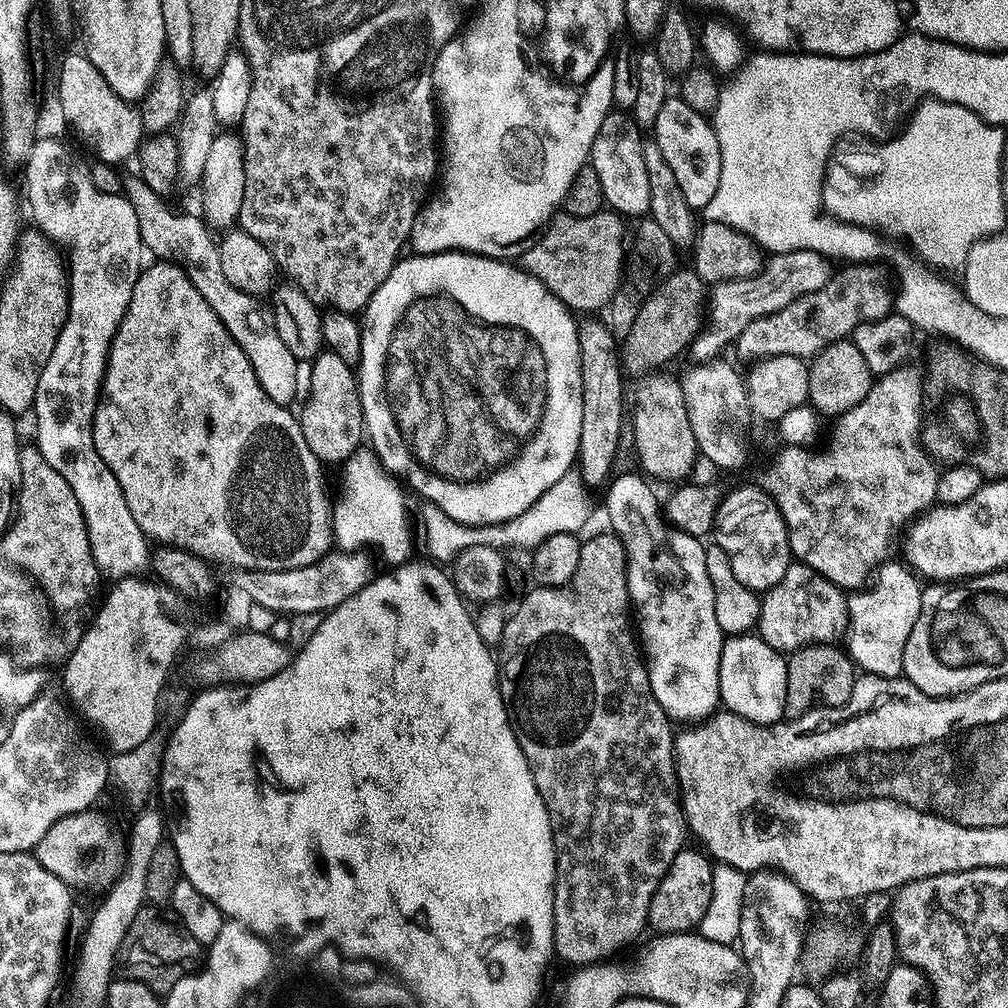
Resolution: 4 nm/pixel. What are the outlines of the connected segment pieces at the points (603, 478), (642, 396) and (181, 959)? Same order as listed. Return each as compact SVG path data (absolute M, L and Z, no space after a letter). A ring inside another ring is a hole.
M588 318L588 320L579 325L578 328L578 342L580 343L580 373L582 374L582 438L578 442L578 454L576 455L576 464L578 465L578 475L581 483L584 484L585 489L592 490L592 488L603 489L609 483L610 477L613 475L612 463L616 460L616 451L620 448L620 435L625 435L626 432L626 408L624 412L624 382L626 376L621 369L620 358L618 355L618 340L612 337L612 332L604 324L599 324L598 321L592 320L596 318Z
M652 374L641 383L641 388L636 392L636 404L640 408L631 409L630 412L630 436L636 443L636 456L640 459L643 475L656 480L676 480L672 482L684 482L691 477L692 467L694 467L698 457L694 430L690 428L690 414L686 410L684 401L684 390L677 380L663 380L662 375Z
M145 907L134 922L130 922L130 930L126 930L126 938L122 938L118 953L118 972L123 979L137 980L157 994L167 994L184 976L201 967L206 952L179 923L168 921L156 912L159 911L155 907Z

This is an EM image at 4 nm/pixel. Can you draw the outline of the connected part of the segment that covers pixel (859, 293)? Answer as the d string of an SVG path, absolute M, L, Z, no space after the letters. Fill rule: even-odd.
M872 262L841 267L844 269L833 274L822 290L814 290L814 294L790 302L790 306L782 306L782 310L750 322L736 339L737 358L751 362L766 361L775 356L811 358L826 346L851 337L858 326L889 315L894 308L894 292L888 289L883 274L876 267Z

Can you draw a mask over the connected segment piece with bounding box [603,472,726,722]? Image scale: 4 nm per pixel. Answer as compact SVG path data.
M628 472L625 476L618 476L603 493L604 508L612 523L609 524L611 531L624 541L628 567L634 570L634 604L644 611L640 616L640 628L638 624L638 640L648 666L650 686L654 690L654 698L658 698L673 721L699 722L717 711L720 704L720 659L726 639L714 614L714 586L710 586L710 574L706 574L705 545L697 537L675 530L669 531L668 540L659 544L656 541L656 523L662 520L662 504L659 499L656 501L653 485L640 474L635 476Z

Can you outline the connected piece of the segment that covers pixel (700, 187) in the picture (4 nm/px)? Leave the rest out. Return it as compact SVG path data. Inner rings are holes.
M669 95L662 104L654 125L654 139L658 150L662 150L662 158L666 158L666 166L670 166L678 187L682 190L682 198L693 210L702 210L714 198L722 178L722 150L718 146L718 134L712 128L711 119L705 113L694 110L694 106L686 106L679 95Z

